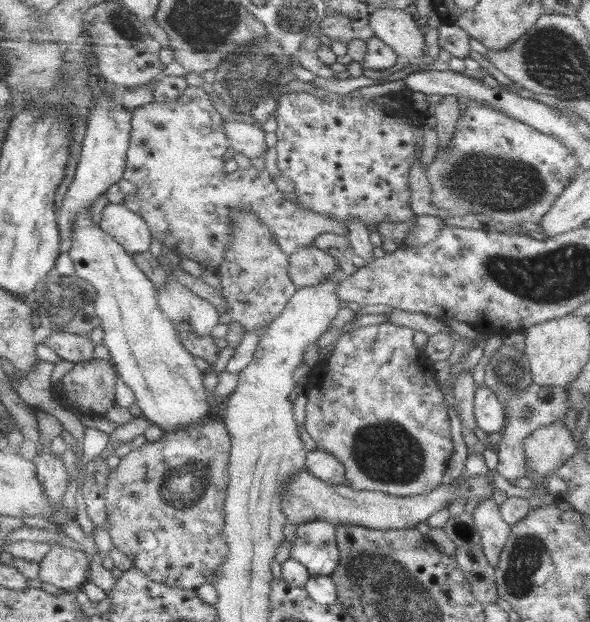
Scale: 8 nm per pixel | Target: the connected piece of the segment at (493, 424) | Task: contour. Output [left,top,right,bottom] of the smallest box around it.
[473,384,505,435]

